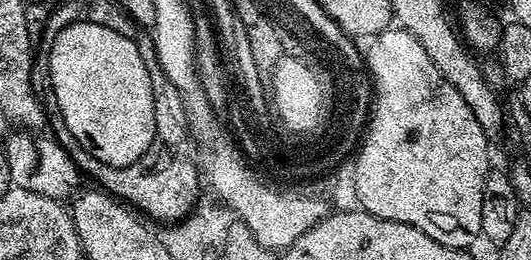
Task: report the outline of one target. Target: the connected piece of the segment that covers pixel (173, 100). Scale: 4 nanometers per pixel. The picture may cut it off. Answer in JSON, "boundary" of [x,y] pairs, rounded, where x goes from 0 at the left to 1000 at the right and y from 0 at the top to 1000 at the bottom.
{"boundary":[[[279,115],[269,150],[254,169],[258,188],[269,181],[266,235],[277,227],[273,265],[284,258],[281,288],[292,288],[288,350],[299,350],[299,365],[288,362],[288,388],[299,381],[299,627],[269,627],[269,642],[262,642],[262,673],[254,673],[254,658],[232,658],[224,642],[224,665],[205,673],[209,696],[202,696],[192,731],[213,727],[218,769],[245,788],[279,846],[301,842],[301,862],[324,865],[360,827],[377,765],[373,588],[360,519],[360,462],[354,454],[352,400],[345,392],[345,358],[333,342],[333,327],[326,327],[326,312],[318,312],[318,296],[307,304],[313,281],[303,235],[292,242],[298,219],[290,131]]]}

